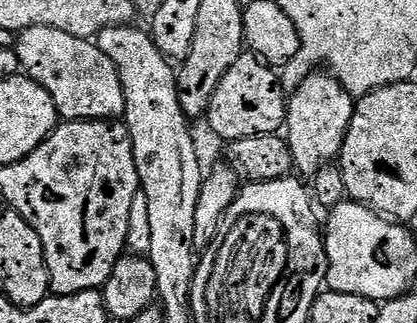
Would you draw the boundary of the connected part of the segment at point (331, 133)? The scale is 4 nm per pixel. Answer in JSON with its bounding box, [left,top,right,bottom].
[285,72,356,179]

